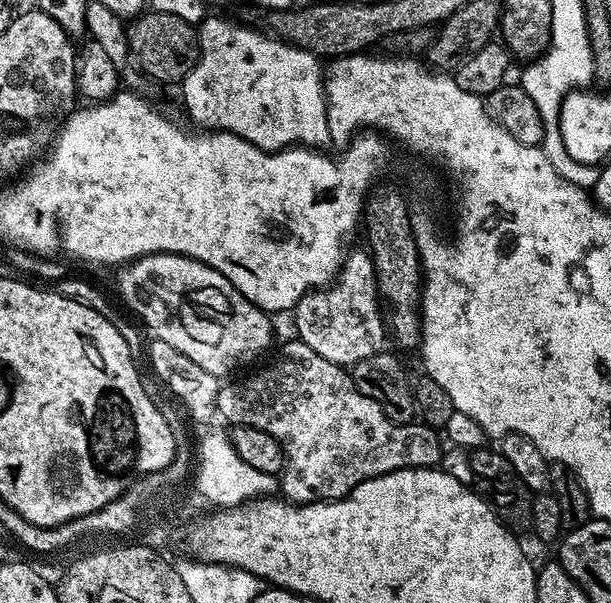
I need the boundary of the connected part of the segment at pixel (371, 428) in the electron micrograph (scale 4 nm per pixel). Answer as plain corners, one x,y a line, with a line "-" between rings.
298,338
280,348
280,353
265,368
257,370
245,380
226,383
219,389
216,411
229,420
229,425
254,427
272,435
284,452
286,467
278,480
283,499
294,504
315,504
340,500
349,496
362,482
375,476
398,474
403,468
435,468
440,460
442,436
435,428
423,422
395,424
382,414
378,402
366,398
358,386
354,386
351,375
341,365
326,362
322,354
314,354

